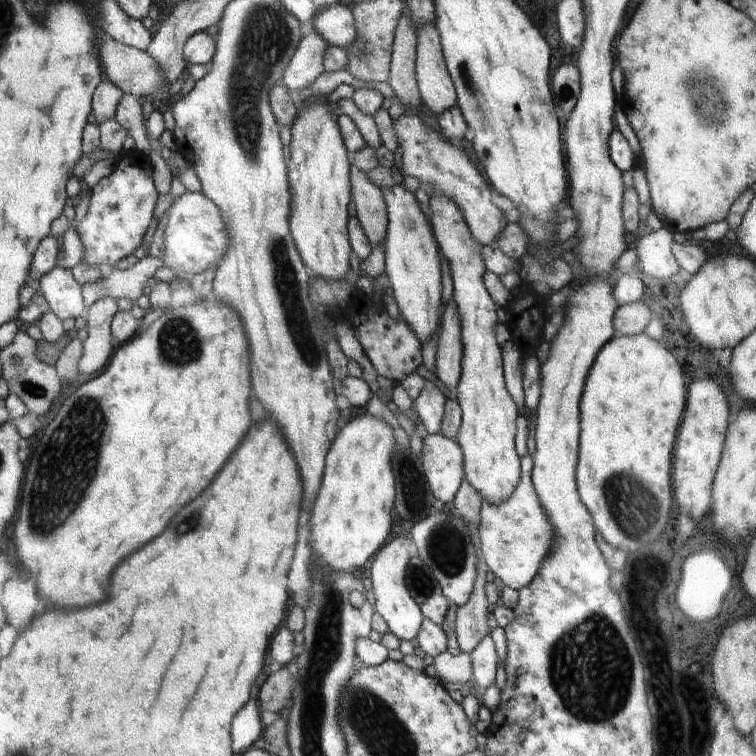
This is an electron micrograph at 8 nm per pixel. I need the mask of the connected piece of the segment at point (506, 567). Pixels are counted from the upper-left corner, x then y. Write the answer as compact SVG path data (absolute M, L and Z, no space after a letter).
M522 456L522 478L512 496L494 504L482 499L478 524L479 549L488 571L514 591L526 588L536 574L544 558L550 554L554 542L554 526L550 524L540 498L532 484L533 458Z

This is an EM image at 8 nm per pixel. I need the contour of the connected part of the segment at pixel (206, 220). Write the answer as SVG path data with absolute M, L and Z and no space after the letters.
M184 192L173 200L168 208L168 224L164 229L164 264L178 275L184 274L189 281L194 275L208 271L221 262L230 246L229 232L225 228L225 218L213 200L201 192Z

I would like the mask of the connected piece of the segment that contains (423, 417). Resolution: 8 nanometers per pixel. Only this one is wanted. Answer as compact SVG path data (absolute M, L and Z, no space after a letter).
M424 380L420 396L413 401L418 423L424 424L428 435L440 433L447 397L432 380Z

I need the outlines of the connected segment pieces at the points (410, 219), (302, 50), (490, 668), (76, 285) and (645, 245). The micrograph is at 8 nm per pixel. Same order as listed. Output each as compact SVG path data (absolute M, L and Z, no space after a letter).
M399 180L392 187L381 187L388 205L389 228L388 238L384 244L385 273L388 291L392 292L400 315L410 330L416 334L421 344L426 344L441 327L440 308L442 308L442 270L440 254L436 250L434 234L424 218L424 212L416 196Z
M307 27L292 62L285 70L283 85L288 88L288 92L295 96L316 80L324 70L322 62L328 46L328 42L314 30L314 27Z
M486 634L480 644L474 648L470 656L473 672L473 690L483 694L489 686L492 686L498 670L498 657L491 634Z
M56 266L52 272L41 278L40 283L40 292L47 299L50 310L62 320L75 318L81 322L85 318L88 313L85 293L72 268Z
M662 227L637 240L638 246L633 251L634 263L640 266L642 274L667 279L682 271L669 247L671 235Z

